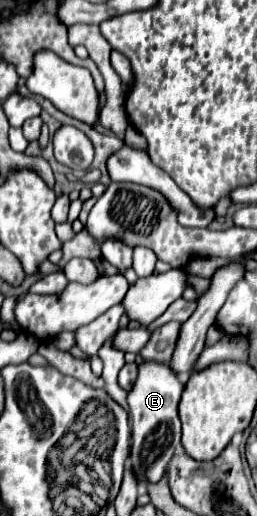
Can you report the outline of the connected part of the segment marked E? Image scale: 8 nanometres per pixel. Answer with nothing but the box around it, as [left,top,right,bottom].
[128,361,184,481]

